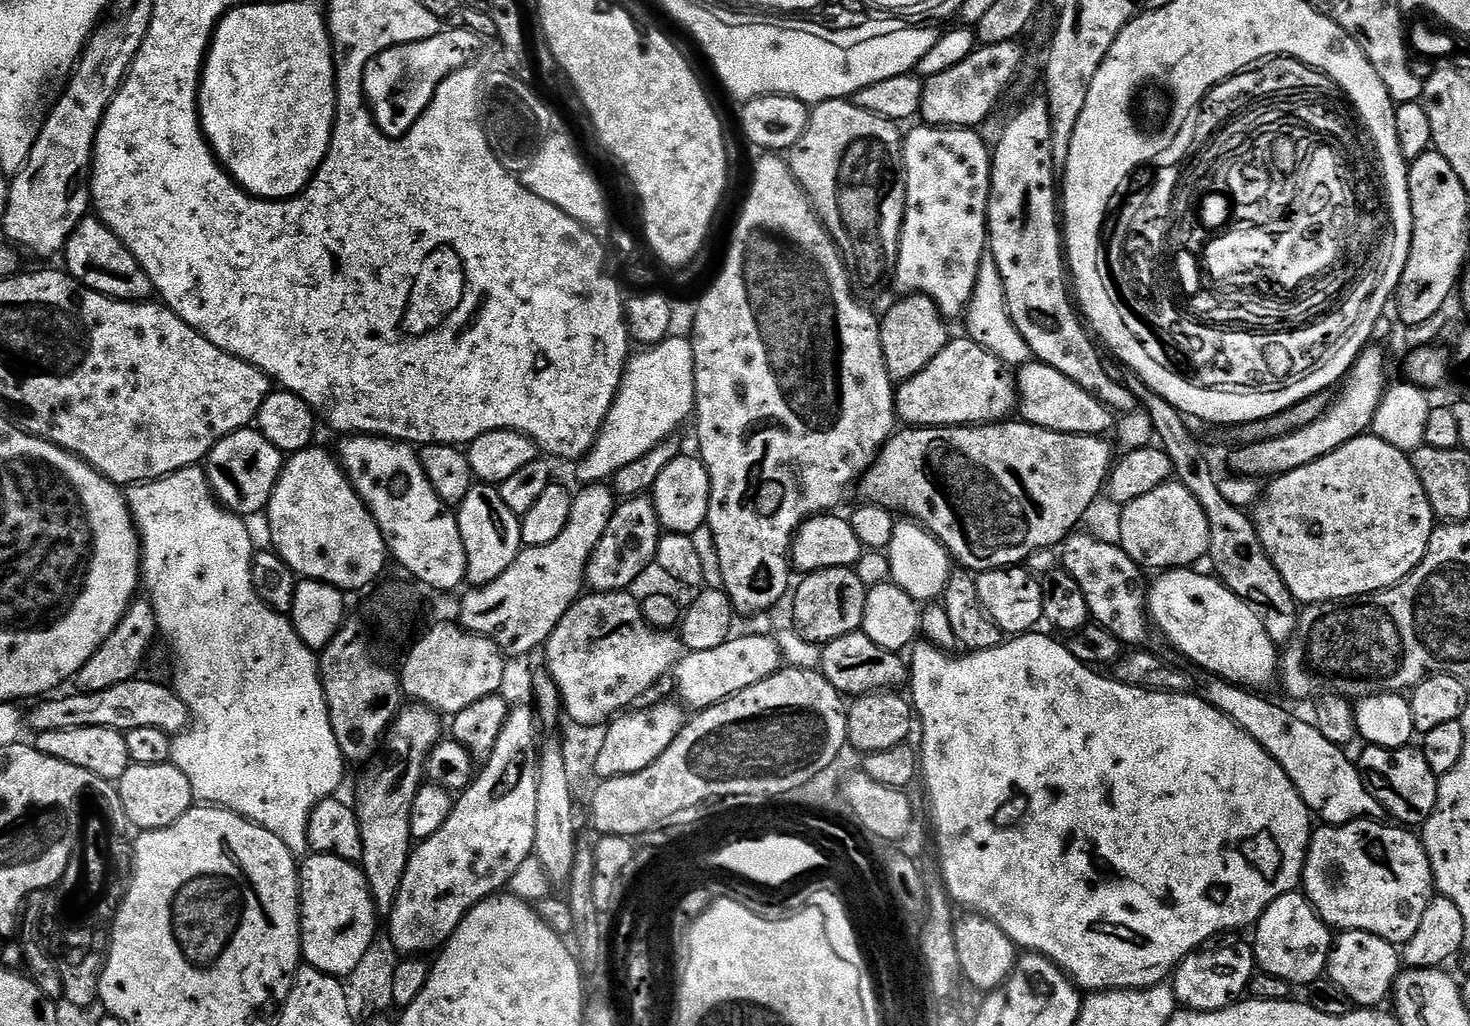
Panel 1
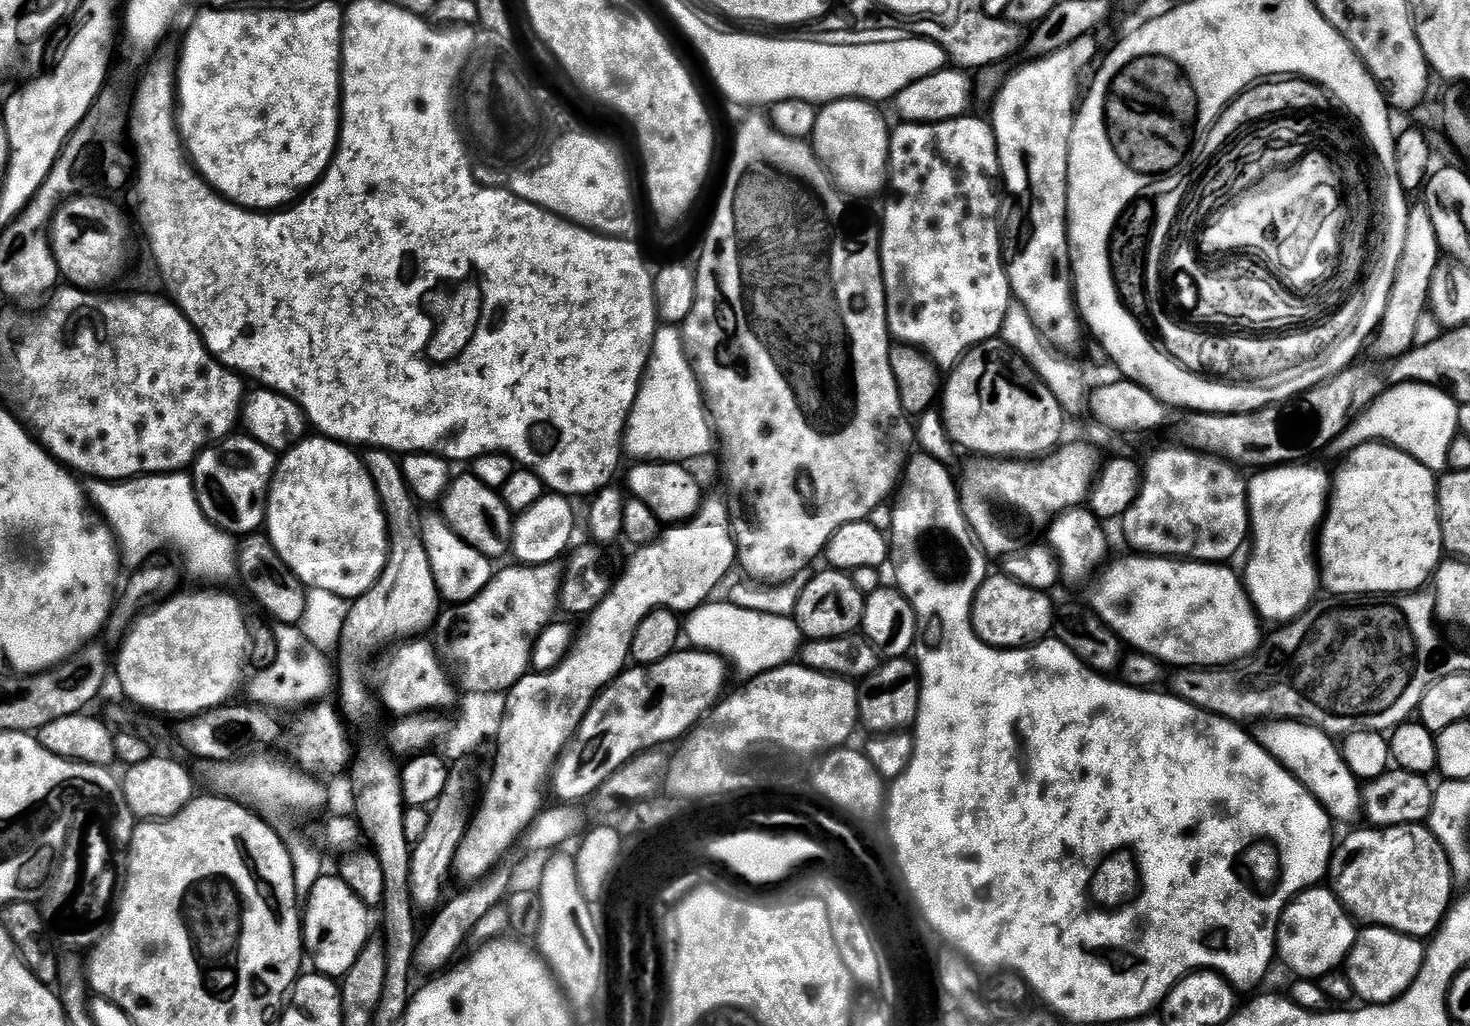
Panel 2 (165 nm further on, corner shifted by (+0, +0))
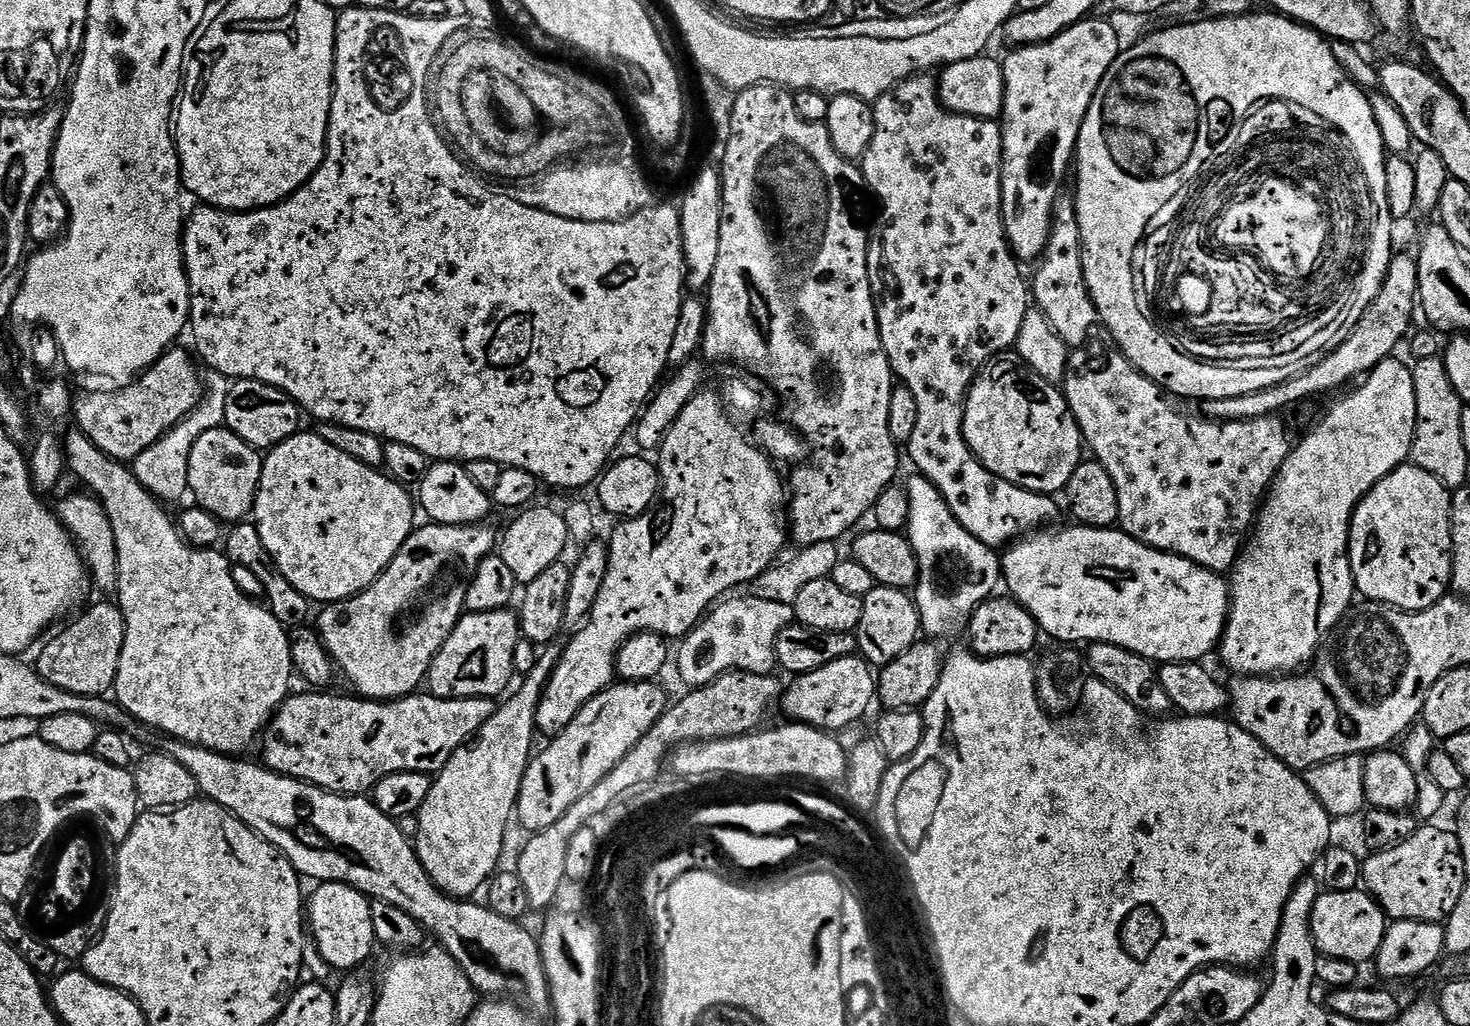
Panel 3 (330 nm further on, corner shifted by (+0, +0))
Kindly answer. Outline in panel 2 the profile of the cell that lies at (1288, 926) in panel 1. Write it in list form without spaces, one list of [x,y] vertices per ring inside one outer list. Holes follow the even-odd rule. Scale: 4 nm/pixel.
[[[1331,887],[1307,888],[1306,891],[1299,892],[1284,907],[1284,913],[1276,931],[1276,954],[1279,963],[1284,963],[1293,972],[1291,974],[1293,977],[1319,981],[1321,976],[1325,976],[1327,972],[1337,971],[1347,961],[1348,955],[1352,952],[1352,947],[1356,945],[1357,935],[1357,921],[1344,909],[1344,903],[1338,899]]]

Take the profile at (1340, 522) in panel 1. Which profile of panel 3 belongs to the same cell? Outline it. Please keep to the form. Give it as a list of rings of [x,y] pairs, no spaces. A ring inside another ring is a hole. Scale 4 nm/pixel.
[[[1405,462],[1399,468],[1386,474],[1362,499],[1352,515],[1352,525],[1348,535],[1348,561],[1352,567],[1352,577],[1356,580],[1356,591],[1365,601],[1388,604],[1392,608],[1401,608],[1404,612],[1421,612],[1434,606],[1443,596],[1449,595],[1452,587],[1452,492],[1434,474],[1422,470],[1417,464]]]

